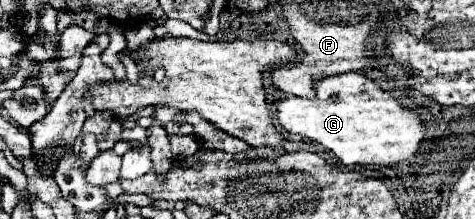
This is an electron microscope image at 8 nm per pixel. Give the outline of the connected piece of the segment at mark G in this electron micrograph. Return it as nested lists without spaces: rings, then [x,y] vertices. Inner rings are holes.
[[[340,73],[314,83],[316,97],[282,97],[276,105],[278,123],[294,135],[322,143],[342,165],[394,165],[416,155],[426,125],[416,111],[400,107],[392,93],[382,91],[362,73]]]

